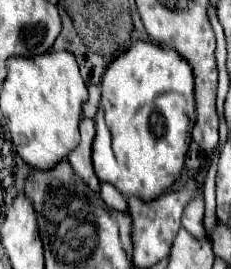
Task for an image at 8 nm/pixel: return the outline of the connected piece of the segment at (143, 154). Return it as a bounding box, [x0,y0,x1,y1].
[93,41,195,199]

